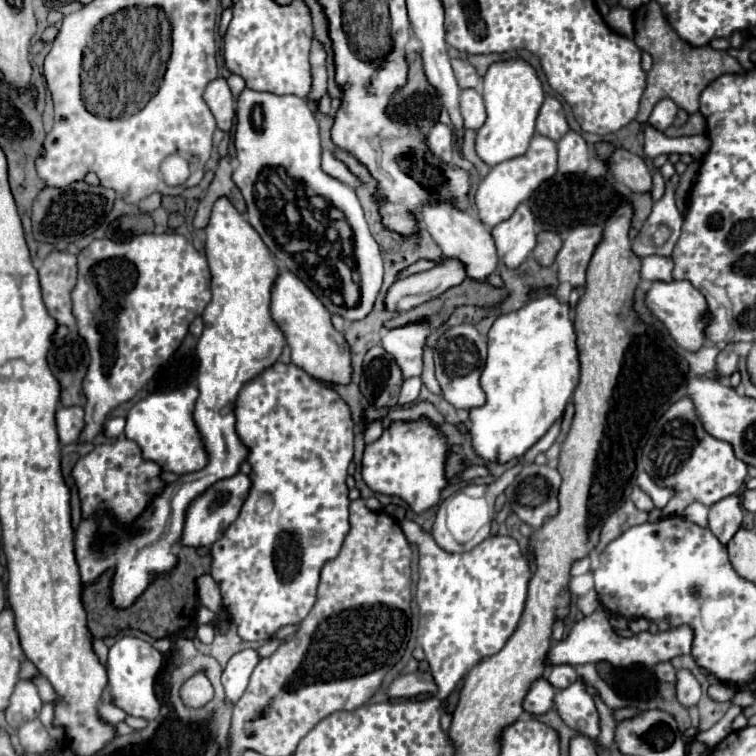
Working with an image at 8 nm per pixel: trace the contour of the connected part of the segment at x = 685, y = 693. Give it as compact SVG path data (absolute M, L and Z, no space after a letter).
M689 670L677 672L677 698L683 706L695 706L701 698L701 686Z

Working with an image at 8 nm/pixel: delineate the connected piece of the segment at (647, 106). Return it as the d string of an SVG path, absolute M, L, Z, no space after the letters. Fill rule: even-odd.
M649 2L635 10L635 42L643 52L649 52L653 58L653 68L647 72L647 88L641 96L637 122L645 124L653 106L663 100L671 98L679 108L687 110L689 114L699 110L699 94L703 88L721 74L743 72L741 64L731 58L723 50L713 50L711 46L691 46L679 38L679 34L665 22L663 10L657 2Z

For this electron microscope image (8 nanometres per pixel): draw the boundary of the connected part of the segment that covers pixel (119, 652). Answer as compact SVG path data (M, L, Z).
M123 636L119 642L115 642L109 648L109 660L107 660L107 674L109 674L109 694L113 696L115 704L123 708L129 716L139 716L145 720L157 718L161 710L161 702L155 694L155 678L163 668L165 659L159 650L155 650L149 642Z

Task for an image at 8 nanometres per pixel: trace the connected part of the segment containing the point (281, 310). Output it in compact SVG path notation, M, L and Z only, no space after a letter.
M281 272L271 294L271 316L283 330L291 348L291 362L303 368L309 376L335 386L347 386L353 378L351 348L341 332L331 324L329 310L321 300L291 272Z

